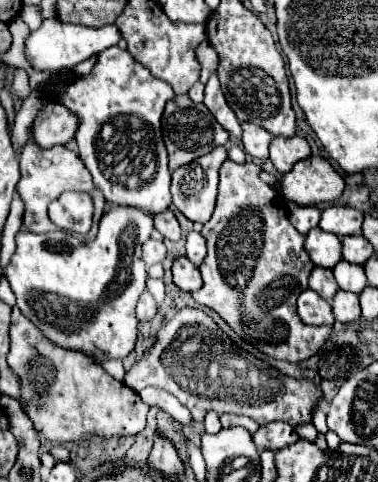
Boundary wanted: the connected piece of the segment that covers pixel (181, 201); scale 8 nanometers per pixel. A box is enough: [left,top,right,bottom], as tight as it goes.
[171,145,227,223]

